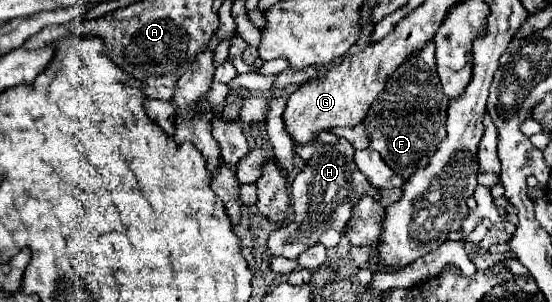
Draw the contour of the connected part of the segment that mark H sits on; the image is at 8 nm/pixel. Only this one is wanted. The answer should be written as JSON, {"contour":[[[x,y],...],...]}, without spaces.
{"contour":[[[338,140],[336,144],[326,144],[320,146],[314,156],[308,160],[306,168],[294,178],[292,182],[292,220],[284,224],[274,224],[270,236],[268,236],[268,250],[274,256],[284,256],[284,258],[298,258],[302,252],[312,248],[314,244],[320,242],[320,236],[334,228],[334,230],[344,230],[348,220],[350,220],[350,210],[356,200],[360,200],[360,194],[368,190],[368,180],[364,180],[364,174],[358,172],[356,164],[352,164],[352,144],[348,140]]]}

